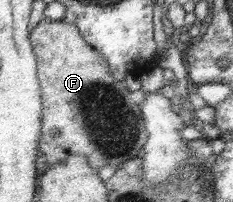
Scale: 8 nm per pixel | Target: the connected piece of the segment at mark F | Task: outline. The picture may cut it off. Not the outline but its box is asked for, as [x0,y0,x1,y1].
[31,17,149,169]

